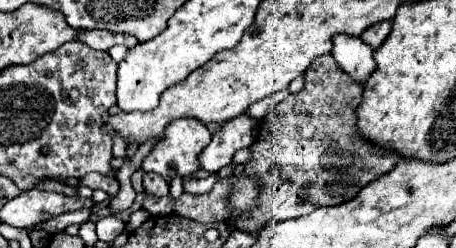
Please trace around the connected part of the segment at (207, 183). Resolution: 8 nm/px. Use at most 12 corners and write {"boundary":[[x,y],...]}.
{"boundary":[[218,174],[208,178],[184,178],[184,192],[210,192]]}

